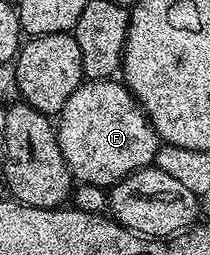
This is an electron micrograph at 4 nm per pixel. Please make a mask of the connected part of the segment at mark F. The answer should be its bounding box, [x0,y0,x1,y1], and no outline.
[54,78,158,188]

